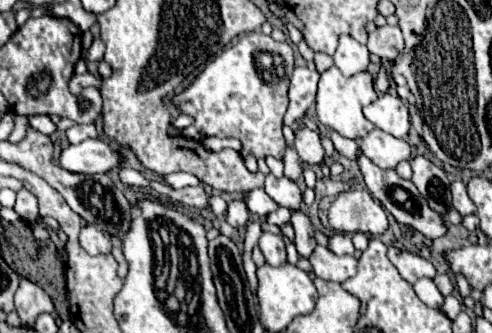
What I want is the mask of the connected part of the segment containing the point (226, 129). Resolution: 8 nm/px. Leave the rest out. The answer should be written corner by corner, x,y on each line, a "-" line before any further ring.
250,32
238,38
226,46
186,90
172,98
182,114
194,118
194,124
184,130
184,136
198,142
202,136
238,138
242,142
242,156
252,154
258,160
274,156
276,160
282,160
286,150
282,118
288,110
292,70
294,56
286,42
274,42
262,32

